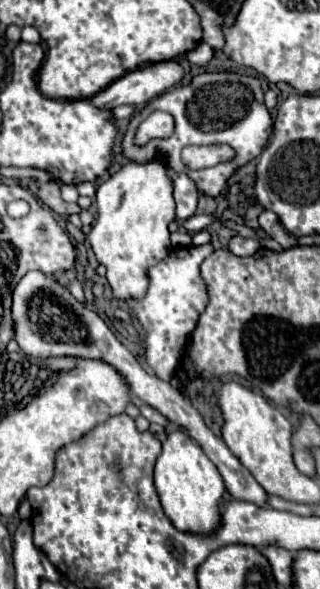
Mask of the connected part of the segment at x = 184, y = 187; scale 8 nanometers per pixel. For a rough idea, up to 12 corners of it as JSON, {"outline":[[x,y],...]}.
{"outline":[[174,173],[176,217],[192,217],[200,197],[196,183]]}

